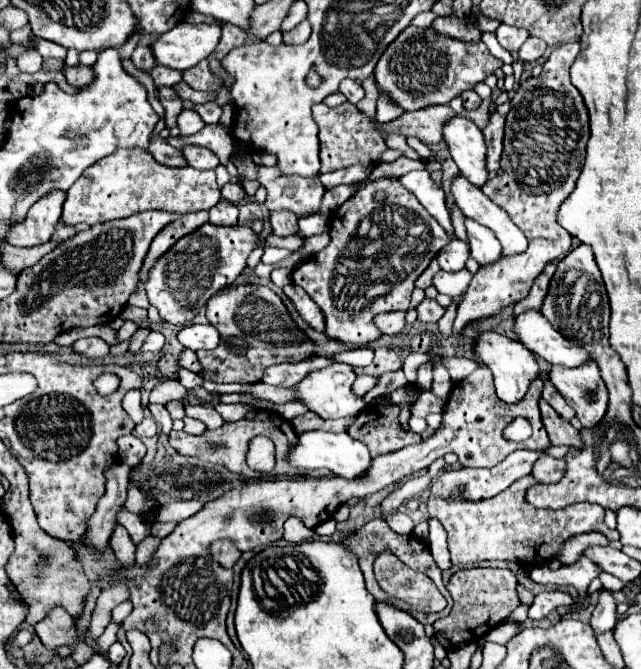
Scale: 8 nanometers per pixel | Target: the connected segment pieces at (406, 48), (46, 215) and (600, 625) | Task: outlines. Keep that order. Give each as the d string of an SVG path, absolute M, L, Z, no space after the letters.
M414 25L406 27L390 47L382 53L374 69L374 79L378 89L404 111L418 111L430 105L446 105L460 93L472 89L476 83L492 75L502 61L490 55L484 43L464 43L448 35L438 35L434 27L418 29Z
M52 191L40 199L28 213L26 221L12 227L8 233L8 243L16 247L34 247L48 243L54 235L56 223L62 215L62 203L66 199L64 191Z
M602 589L598 605L592 613L590 625L594 627L596 633L600 633L600 631L606 631L606 629L612 629L616 621L618 621L616 619L616 601L614 601L614 597L608 589Z

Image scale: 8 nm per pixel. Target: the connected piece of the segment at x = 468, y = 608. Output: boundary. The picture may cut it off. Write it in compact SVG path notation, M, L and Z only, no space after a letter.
M462 569L456 571L446 585L454 607L448 617L438 619L434 623L436 639L442 643L444 649L460 647L462 643L476 643L486 633L490 633L496 625L500 625L510 611L518 607L518 595L516 595L516 575L510 569Z

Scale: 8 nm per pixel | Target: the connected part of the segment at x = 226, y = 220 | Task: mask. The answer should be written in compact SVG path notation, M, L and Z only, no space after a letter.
M220 201L208 213L210 213L210 223L214 223L214 225L230 227L230 225L236 225L236 221L238 221L238 207L228 201Z

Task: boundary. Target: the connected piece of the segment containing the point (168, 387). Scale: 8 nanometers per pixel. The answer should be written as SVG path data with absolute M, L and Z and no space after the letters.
M162 381L158 383L150 393L150 403L162 403L168 401L184 401L188 397L188 391L180 385L180 381Z

